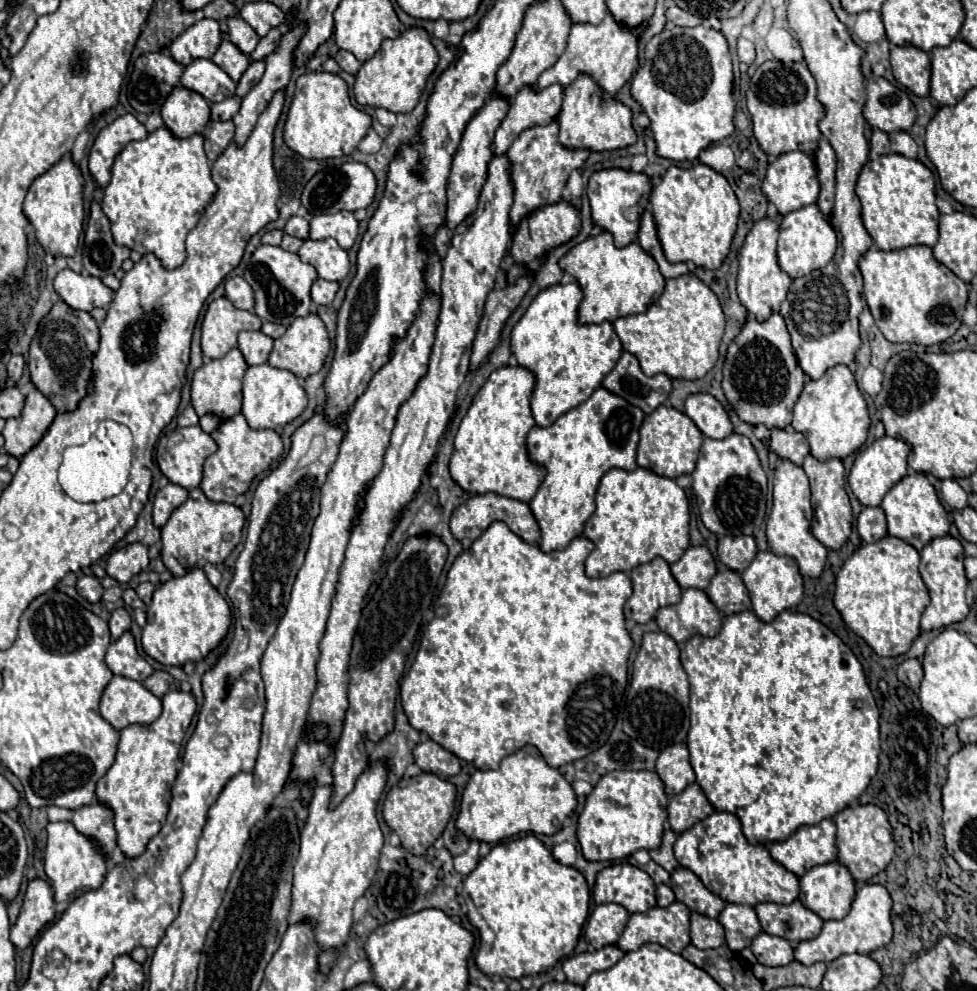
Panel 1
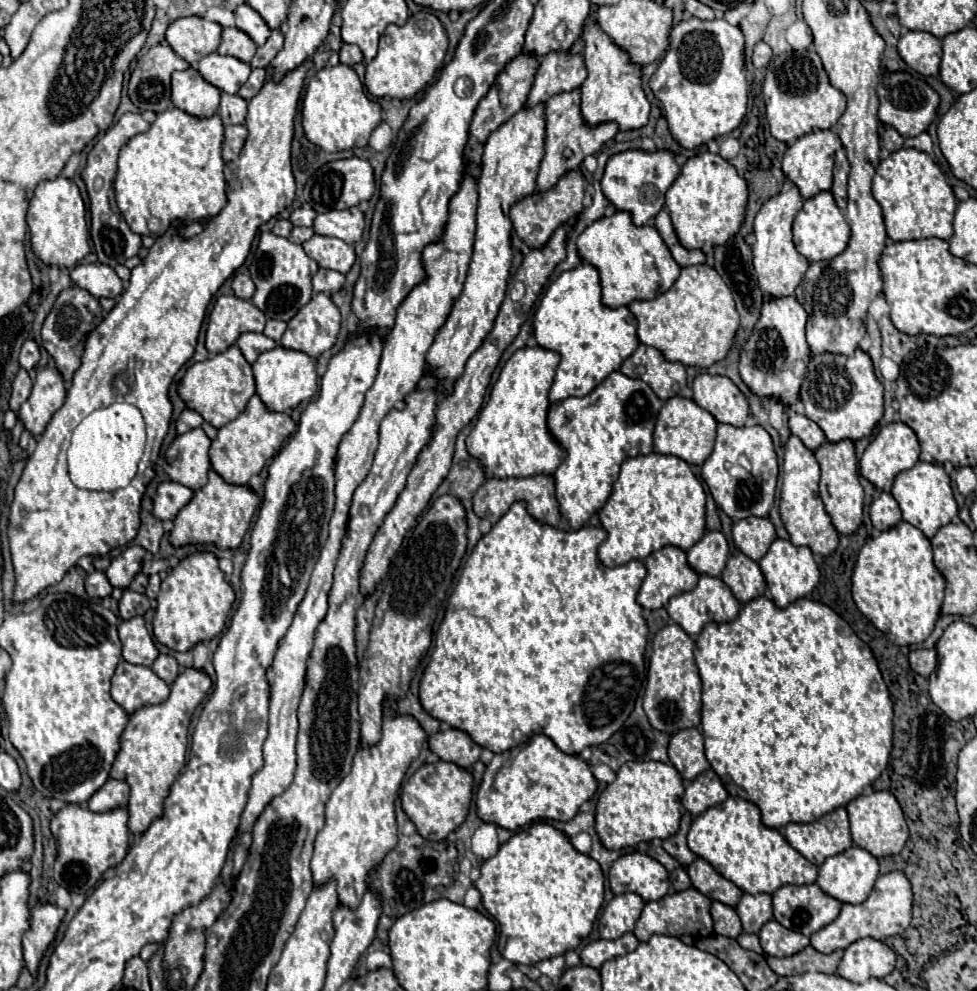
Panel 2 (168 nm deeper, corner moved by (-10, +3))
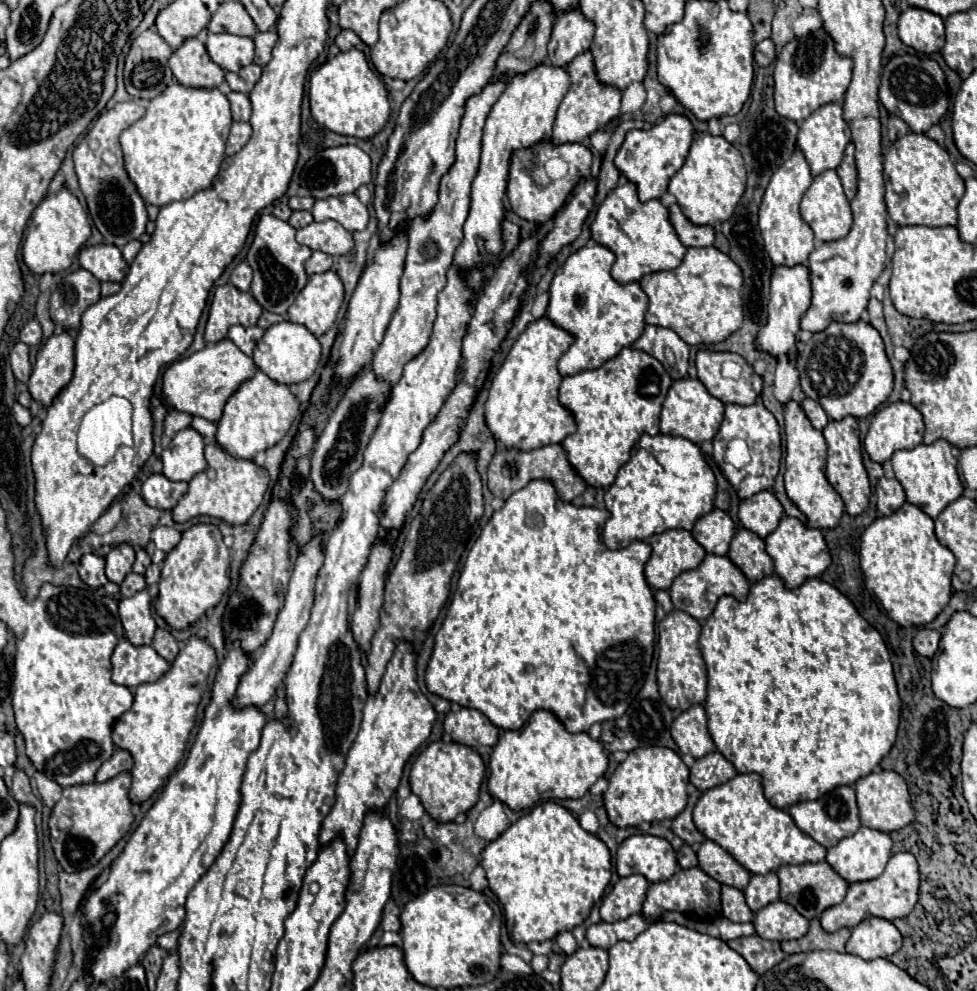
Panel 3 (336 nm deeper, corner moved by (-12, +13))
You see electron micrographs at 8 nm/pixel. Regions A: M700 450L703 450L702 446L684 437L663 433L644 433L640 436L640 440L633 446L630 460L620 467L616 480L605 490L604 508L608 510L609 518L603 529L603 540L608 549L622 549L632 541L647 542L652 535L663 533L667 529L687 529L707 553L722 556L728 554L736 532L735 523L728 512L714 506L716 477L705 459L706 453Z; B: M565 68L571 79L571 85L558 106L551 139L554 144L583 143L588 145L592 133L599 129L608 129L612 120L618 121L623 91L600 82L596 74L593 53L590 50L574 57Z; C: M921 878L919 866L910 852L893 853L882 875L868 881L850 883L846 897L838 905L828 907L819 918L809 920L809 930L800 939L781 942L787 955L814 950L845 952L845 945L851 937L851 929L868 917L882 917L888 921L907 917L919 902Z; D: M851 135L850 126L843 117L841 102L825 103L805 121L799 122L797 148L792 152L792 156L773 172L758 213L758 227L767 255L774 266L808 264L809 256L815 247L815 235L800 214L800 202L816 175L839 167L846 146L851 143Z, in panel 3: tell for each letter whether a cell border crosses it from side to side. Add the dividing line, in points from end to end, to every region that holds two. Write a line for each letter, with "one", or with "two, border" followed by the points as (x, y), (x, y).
A: two, border (714, 508), (703, 514), (695, 522), (691, 530)
B: one
C: two, border (819, 918), (819, 922), (826, 930), (832, 931), (844, 927), (850, 929)
D: two, border (797, 148), (803, 152), (805, 161), (814, 176)

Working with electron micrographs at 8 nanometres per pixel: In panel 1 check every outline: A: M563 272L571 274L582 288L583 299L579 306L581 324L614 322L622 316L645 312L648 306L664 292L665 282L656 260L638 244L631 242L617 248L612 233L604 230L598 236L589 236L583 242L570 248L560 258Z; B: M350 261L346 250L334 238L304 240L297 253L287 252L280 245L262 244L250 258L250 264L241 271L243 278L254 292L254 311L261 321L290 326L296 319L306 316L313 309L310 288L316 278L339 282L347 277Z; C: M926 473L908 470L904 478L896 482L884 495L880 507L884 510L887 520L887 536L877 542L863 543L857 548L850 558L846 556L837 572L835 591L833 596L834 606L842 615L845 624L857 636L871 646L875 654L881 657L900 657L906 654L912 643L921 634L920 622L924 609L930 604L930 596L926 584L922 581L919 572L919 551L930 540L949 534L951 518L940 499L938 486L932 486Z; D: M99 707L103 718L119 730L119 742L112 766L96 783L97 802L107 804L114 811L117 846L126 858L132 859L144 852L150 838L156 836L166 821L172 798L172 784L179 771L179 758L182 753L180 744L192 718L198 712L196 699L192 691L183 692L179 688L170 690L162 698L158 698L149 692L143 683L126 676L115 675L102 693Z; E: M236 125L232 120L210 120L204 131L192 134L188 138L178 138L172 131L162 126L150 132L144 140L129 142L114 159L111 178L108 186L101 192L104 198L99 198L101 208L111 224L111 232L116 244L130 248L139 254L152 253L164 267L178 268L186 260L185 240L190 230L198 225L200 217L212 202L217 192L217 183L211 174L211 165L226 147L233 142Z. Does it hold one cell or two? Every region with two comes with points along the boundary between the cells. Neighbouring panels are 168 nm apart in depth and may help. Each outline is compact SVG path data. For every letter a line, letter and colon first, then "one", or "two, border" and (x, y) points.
A: one
B: two, border (297, 253), (303, 261), (309, 263), (315, 269), (319, 276)
C: two, border (887, 535), (895, 535), (904, 539), (919, 550)
D: two, border (161, 698), (161, 711), (152, 721), (148, 723), (130, 723), (119, 731)
E: two, border (201, 132), (204, 153), (211, 164)

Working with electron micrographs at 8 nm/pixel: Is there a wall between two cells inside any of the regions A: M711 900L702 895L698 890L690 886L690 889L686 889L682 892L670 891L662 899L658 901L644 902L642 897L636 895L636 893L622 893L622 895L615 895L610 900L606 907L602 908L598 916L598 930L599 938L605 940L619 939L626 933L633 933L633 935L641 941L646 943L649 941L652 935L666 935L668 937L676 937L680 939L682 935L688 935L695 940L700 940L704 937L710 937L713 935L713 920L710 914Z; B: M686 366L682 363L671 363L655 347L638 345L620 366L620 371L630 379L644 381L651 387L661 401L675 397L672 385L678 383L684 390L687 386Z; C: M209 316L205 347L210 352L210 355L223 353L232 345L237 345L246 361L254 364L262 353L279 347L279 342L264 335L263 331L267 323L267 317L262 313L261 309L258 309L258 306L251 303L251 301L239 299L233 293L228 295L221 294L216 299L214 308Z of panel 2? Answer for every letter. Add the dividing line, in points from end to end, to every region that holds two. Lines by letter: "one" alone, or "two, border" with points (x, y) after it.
A: two, border (645, 902), (639, 917), (635, 921), (633, 932)
B: one
C: two, border (262, 332), (246, 331), (235, 341), (235, 344)

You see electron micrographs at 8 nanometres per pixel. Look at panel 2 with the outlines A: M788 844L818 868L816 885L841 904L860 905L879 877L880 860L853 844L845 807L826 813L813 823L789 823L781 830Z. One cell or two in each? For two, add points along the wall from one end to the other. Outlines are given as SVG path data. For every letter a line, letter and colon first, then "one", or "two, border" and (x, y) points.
A: two, border (853, 844), (837, 854), (828, 856), (816, 867)

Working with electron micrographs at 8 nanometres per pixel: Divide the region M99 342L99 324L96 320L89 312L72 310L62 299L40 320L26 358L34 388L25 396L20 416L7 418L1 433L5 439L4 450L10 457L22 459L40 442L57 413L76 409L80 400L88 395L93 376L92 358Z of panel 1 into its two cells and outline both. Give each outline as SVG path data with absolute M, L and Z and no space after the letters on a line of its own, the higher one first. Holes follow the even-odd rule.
M62 299L44 315L38 325L26 365L31 382L40 390L57 413L76 409L80 400L88 395L92 379L92 358L99 348L99 324L89 312L72 310Z
M34 387L28 396L20 416L7 418L2 435L5 439L4 450L10 455L22 459L34 448L44 432L52 424L57 411L50 400Z

